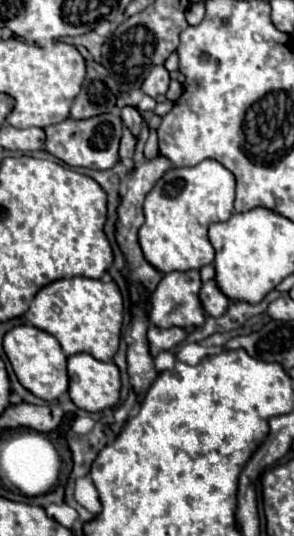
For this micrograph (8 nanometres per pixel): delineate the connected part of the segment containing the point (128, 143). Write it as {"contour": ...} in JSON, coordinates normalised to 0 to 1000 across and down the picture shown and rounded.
{"contour":[[[422,237],[422,244],[415,244],[415,263],[408,263],[408,300],[435,300],[435,297],[449,297],[449,289],[456,289],[456,274],[463,274],[463,263],[456,263],[449,248]]]}

